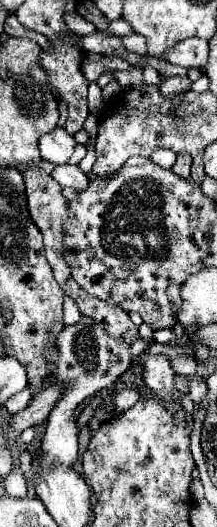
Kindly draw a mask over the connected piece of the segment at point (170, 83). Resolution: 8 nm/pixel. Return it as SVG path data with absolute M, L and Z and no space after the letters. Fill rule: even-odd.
M167 77L161 83L161 95L163 97L173 97L177 93L185 93L191 89L191 81L189 77Z

